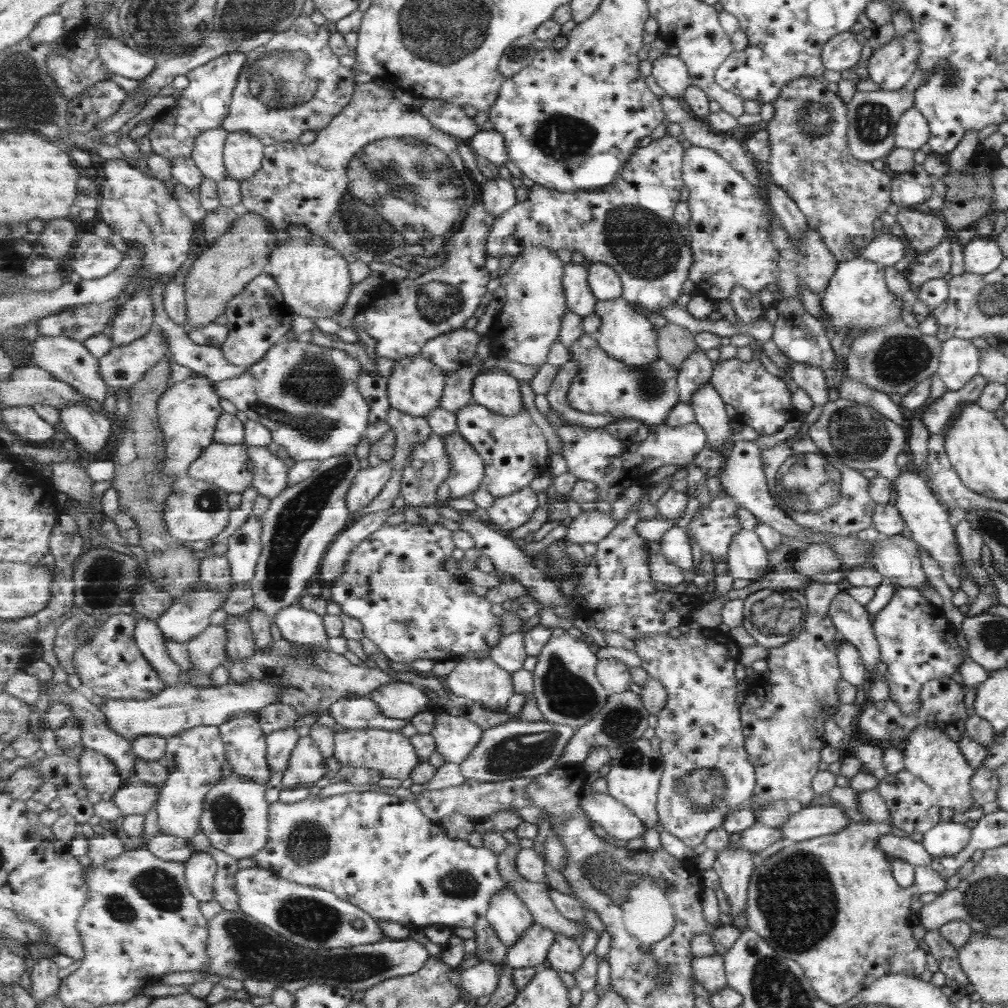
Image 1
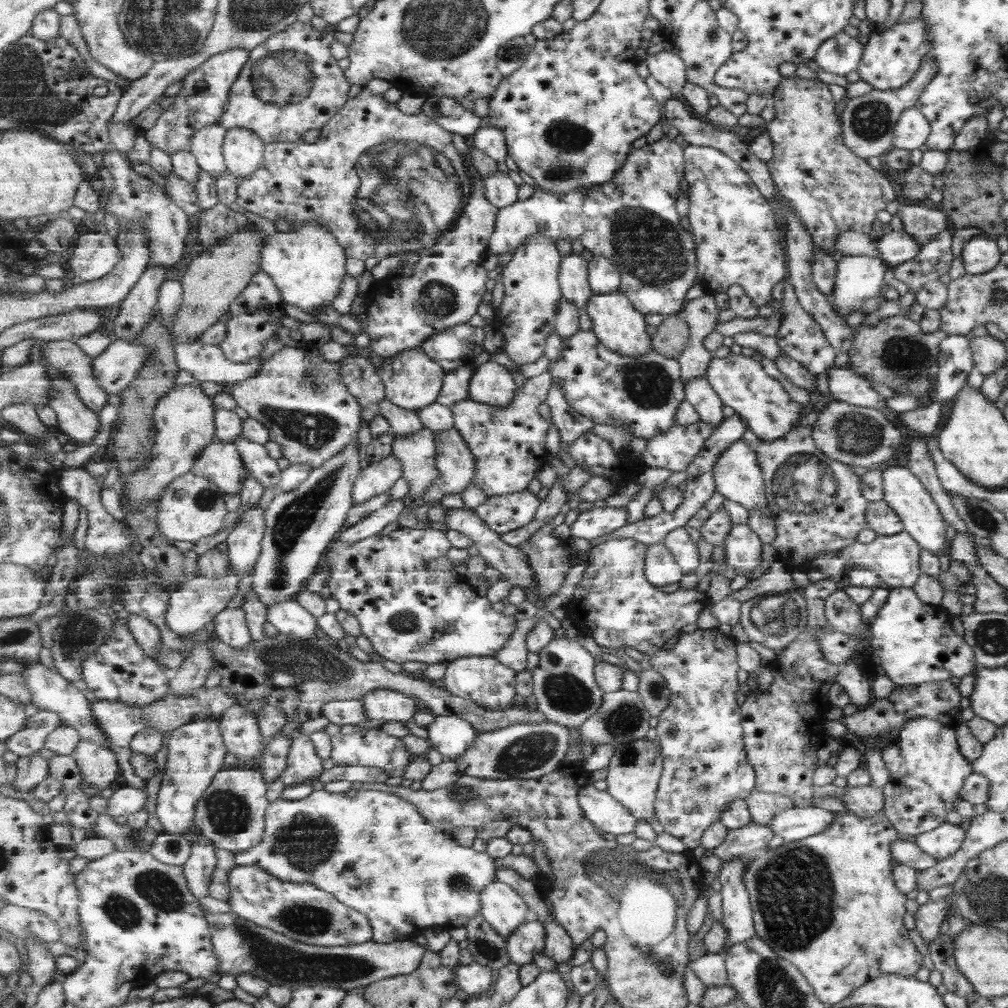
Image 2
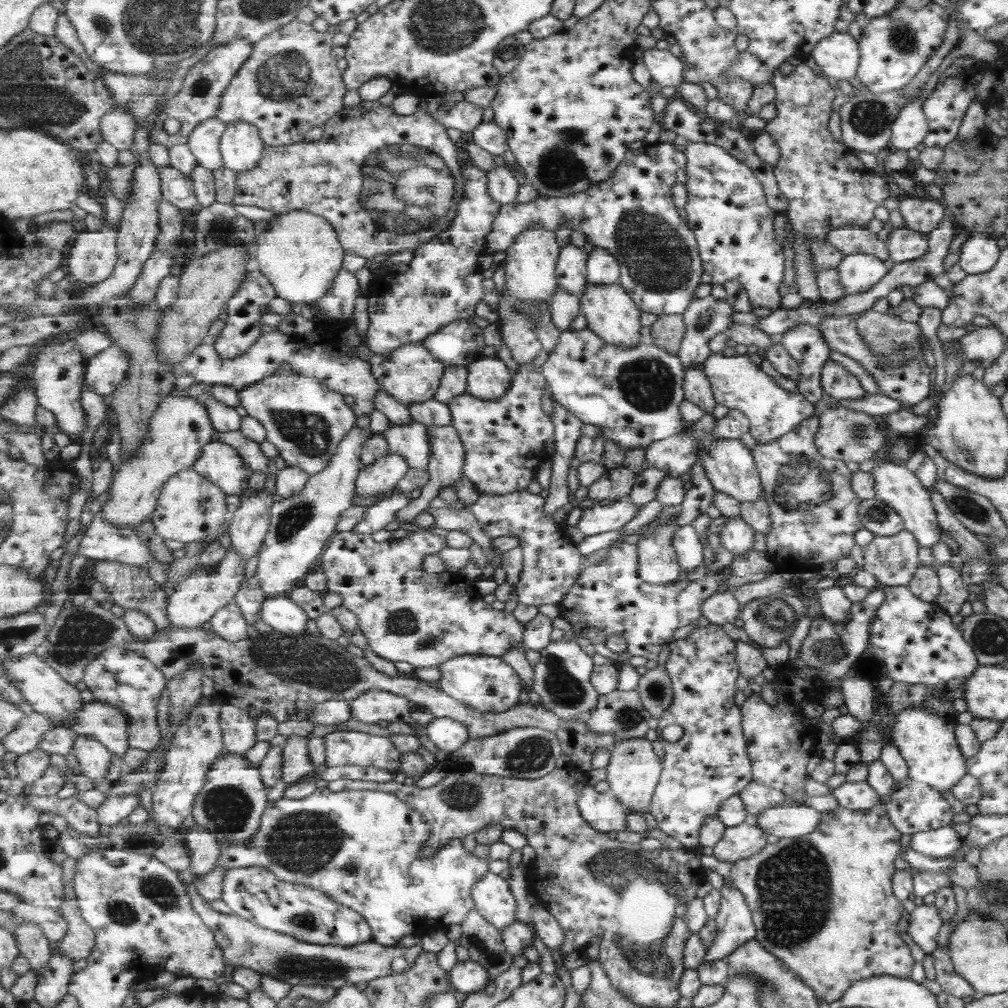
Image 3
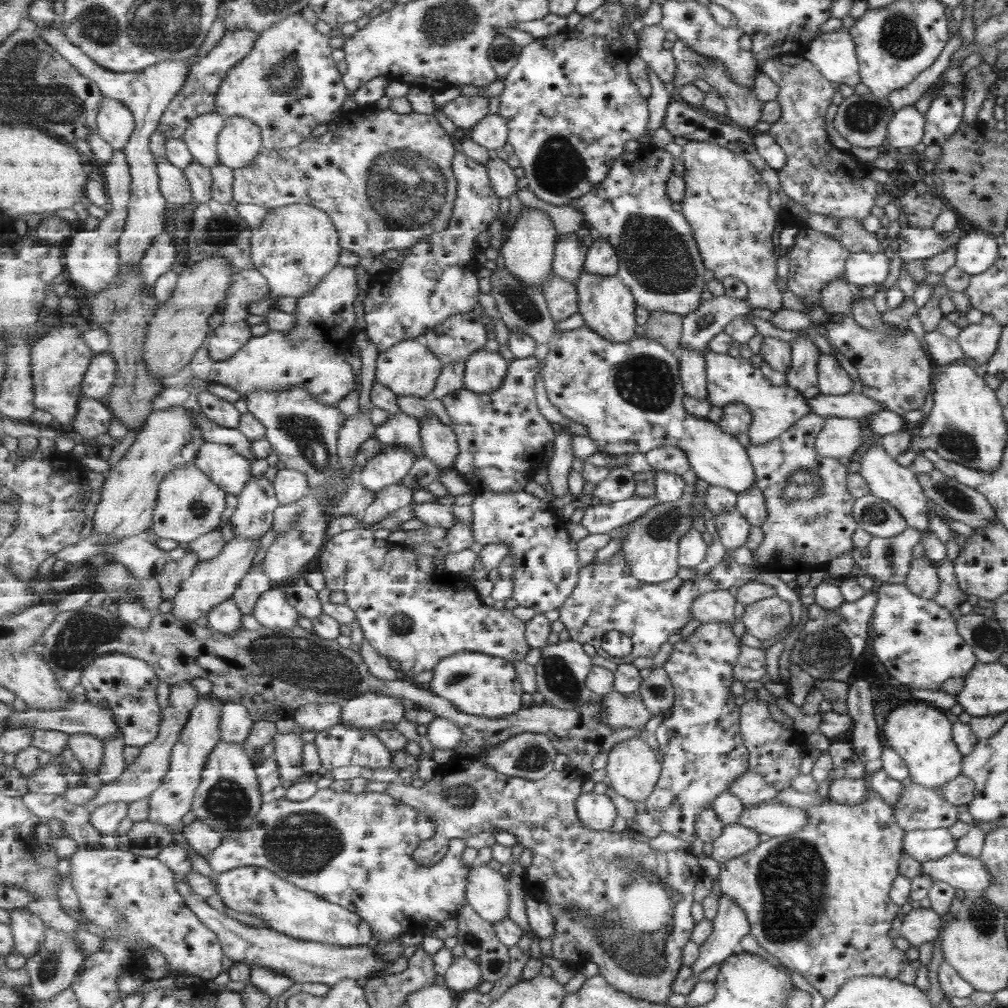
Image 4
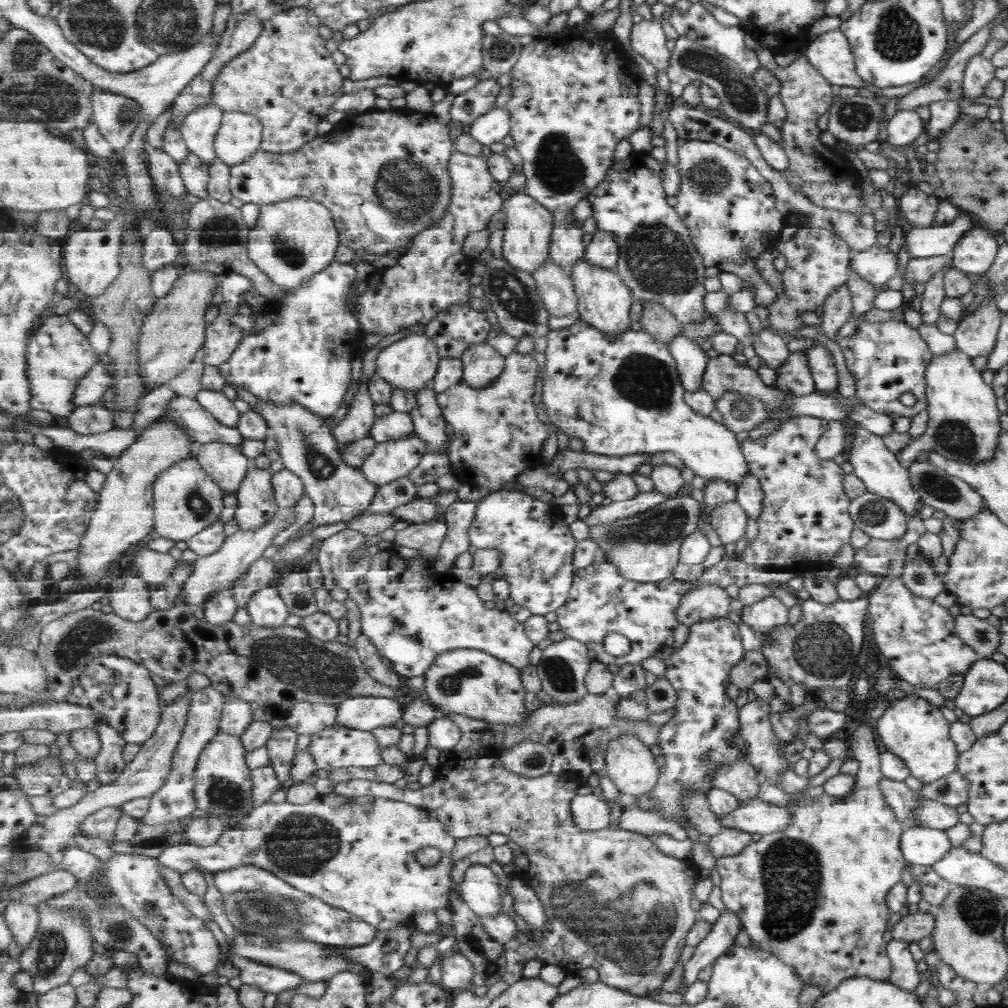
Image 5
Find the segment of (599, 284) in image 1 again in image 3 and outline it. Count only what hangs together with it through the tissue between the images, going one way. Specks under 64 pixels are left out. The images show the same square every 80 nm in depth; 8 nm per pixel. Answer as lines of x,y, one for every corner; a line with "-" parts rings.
593,248
588,254
588,280
600,285
620,282
619,261
608,250

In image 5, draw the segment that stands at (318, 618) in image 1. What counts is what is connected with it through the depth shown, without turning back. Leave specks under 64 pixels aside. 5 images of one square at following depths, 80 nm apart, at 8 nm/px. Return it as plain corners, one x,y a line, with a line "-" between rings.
274,585
255,591
246,610
253,623
274,629
285,626
287,616
292,614

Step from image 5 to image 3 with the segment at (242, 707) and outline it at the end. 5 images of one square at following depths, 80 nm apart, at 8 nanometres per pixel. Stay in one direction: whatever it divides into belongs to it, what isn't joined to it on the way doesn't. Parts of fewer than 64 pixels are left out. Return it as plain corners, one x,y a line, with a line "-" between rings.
223,704
221,725
225,746
231,752
247,754
247,750
259,741
256,737
257,720
244,708

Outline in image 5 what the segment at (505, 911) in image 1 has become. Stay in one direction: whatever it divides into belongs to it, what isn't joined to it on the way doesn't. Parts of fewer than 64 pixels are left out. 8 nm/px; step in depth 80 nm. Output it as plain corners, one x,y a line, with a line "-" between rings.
471,866
461,883
460,895
479,916
497,916
502,913
503,896
499,890
501,880
489,866

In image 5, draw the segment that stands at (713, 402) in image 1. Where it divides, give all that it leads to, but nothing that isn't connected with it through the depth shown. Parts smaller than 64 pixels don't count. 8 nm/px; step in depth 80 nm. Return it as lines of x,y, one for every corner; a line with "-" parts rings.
685,334
677,335
669,349
678,362
679,377
688,392
697,392
703,388
704,376
710,358
706,346
696,343

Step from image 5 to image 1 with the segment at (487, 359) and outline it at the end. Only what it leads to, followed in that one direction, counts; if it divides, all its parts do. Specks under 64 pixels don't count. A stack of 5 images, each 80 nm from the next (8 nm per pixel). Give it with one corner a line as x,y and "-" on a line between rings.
499,367
479,374
475,378
472,394
474,403
499,415
514,417
525,410
519,380
505,374

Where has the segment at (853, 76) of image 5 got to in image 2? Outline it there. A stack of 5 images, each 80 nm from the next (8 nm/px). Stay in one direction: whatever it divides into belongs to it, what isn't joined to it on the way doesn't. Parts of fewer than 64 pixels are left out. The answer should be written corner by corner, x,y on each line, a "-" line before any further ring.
839,32
819,46
814,61
818,68
825,72
845,76
856,69
861,54
862,45
858,40

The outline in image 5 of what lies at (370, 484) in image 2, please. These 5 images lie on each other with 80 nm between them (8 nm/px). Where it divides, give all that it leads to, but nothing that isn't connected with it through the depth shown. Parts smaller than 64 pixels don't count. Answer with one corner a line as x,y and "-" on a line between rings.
415,434
411,438
378,443
374,454
359,469
374,485
385,486
411,474
425,454
428,454
427,442

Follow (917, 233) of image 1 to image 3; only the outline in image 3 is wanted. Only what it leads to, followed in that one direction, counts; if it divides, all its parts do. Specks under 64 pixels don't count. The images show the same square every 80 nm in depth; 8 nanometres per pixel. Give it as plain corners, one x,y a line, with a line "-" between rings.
918,193
900,197
897,209
905,227
927,234
937,226
946,213
939,201

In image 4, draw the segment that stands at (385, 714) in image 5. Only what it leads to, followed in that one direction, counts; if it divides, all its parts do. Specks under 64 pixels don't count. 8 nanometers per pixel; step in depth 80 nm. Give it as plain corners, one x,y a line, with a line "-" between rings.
367,692
342,705
342,724
357,729
380,728
385,722
396,724
406,718
410,704
403,698

